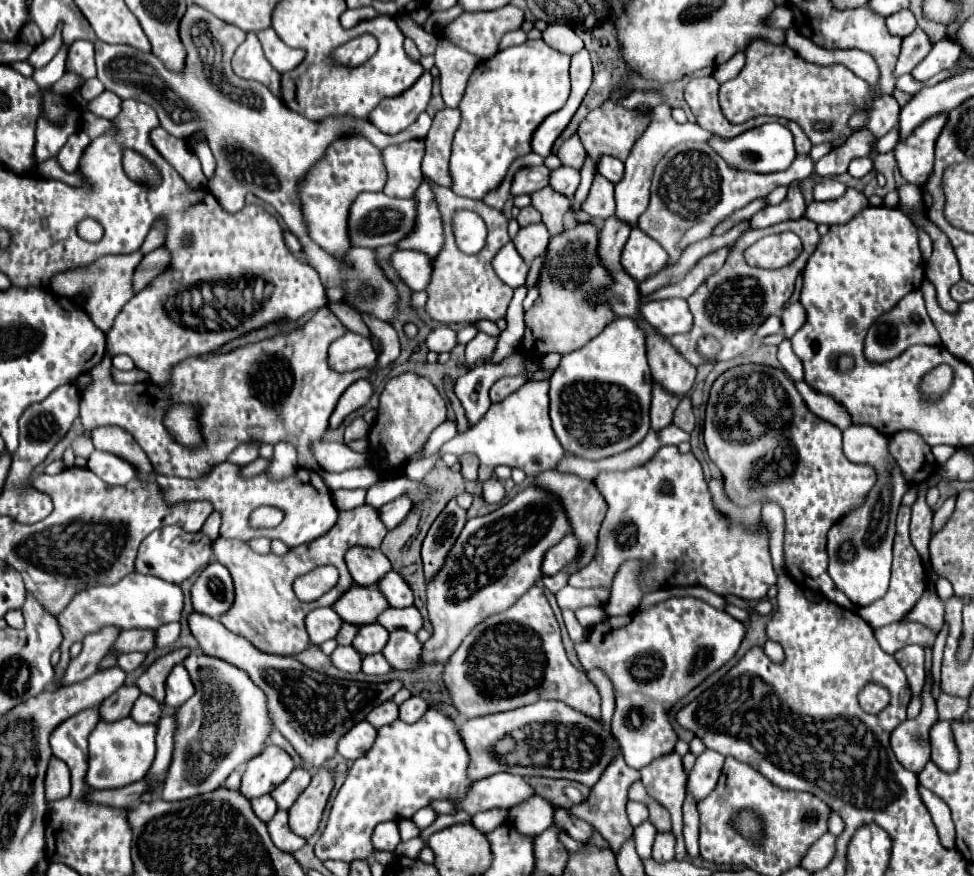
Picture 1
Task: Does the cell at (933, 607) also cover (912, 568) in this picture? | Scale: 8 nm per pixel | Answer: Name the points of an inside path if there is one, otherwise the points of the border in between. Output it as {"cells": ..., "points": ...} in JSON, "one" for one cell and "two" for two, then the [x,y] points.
{"cells":"two","points":[[906,621],[907,614],[915,607],[915,604],[924,594],[927,584],[930,583]]}

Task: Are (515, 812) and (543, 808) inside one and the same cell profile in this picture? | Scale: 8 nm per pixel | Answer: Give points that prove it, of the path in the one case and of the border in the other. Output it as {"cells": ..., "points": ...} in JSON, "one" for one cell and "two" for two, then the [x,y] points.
{"cells":"one","points":[[529,816]]}

